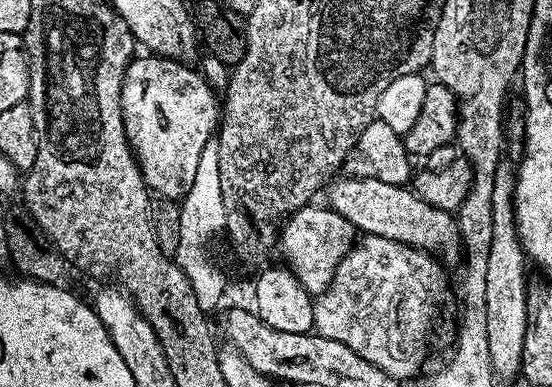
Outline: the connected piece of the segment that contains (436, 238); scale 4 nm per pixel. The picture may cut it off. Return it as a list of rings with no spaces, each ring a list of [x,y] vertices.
[[[341,176],[328,190],[328,205],[340,216],[345,216],[362,235],[374,234],[387,240],[399,240],[433,256],[446,254],[447,257],[453,258],[462,253],[461,233],[456,217],[450,211],[440,210],[425,202],[412,189],[383,184],[383,180],[374,178]]]

